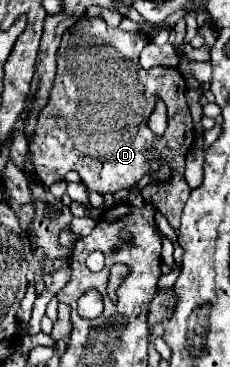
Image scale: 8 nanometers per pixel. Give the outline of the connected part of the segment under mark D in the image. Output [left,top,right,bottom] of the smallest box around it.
[31,21,195,231]

